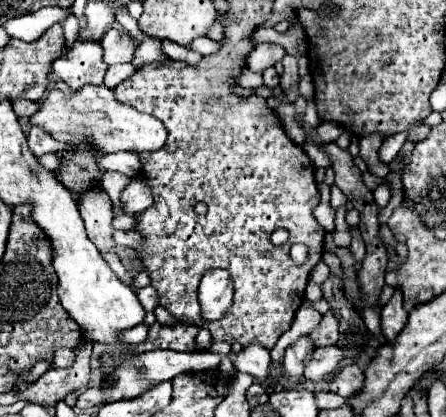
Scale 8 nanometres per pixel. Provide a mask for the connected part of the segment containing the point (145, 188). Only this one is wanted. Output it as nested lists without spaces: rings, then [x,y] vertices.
[[[137,176],[131,180],[131,184],[123,190],[121,194],[121,204],[123,210],[127,214],[135,214],[135,212],[143,212],[145,208],[149,208],[153,204],[153,192],[151,186],[147,184],[147,180],[143,176]]]

